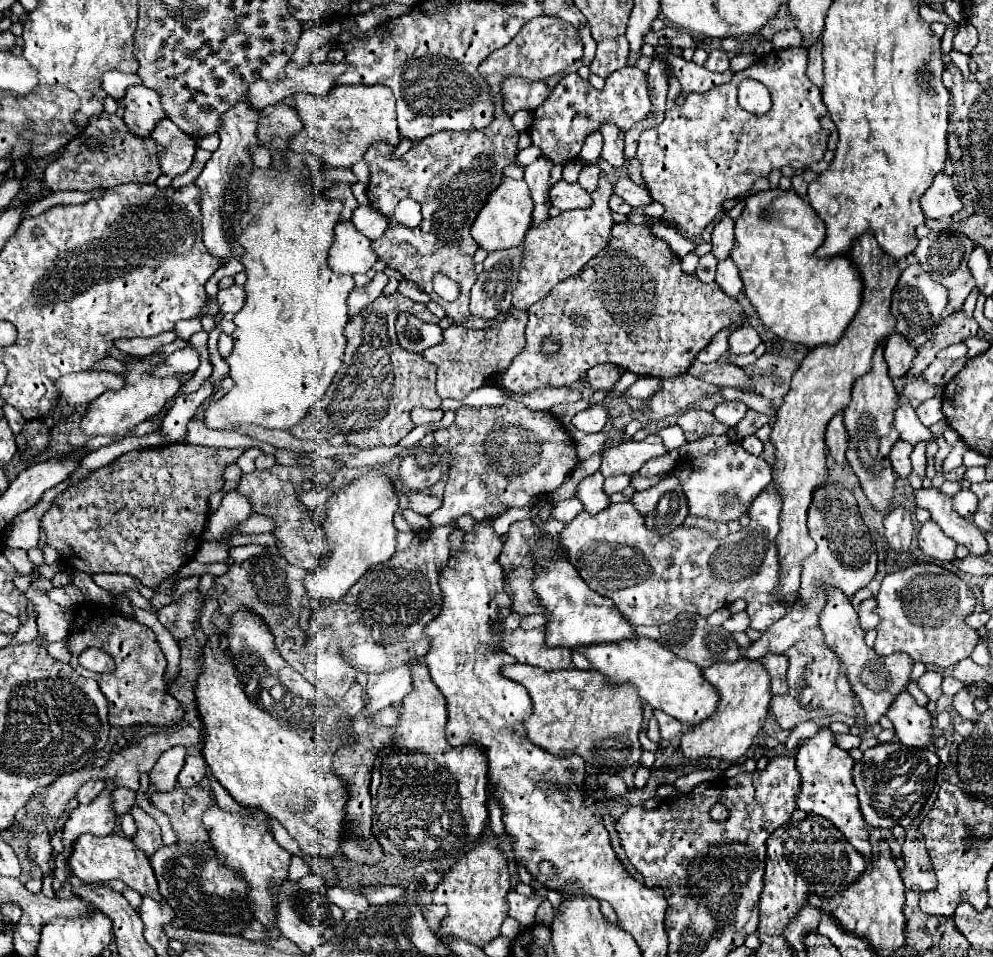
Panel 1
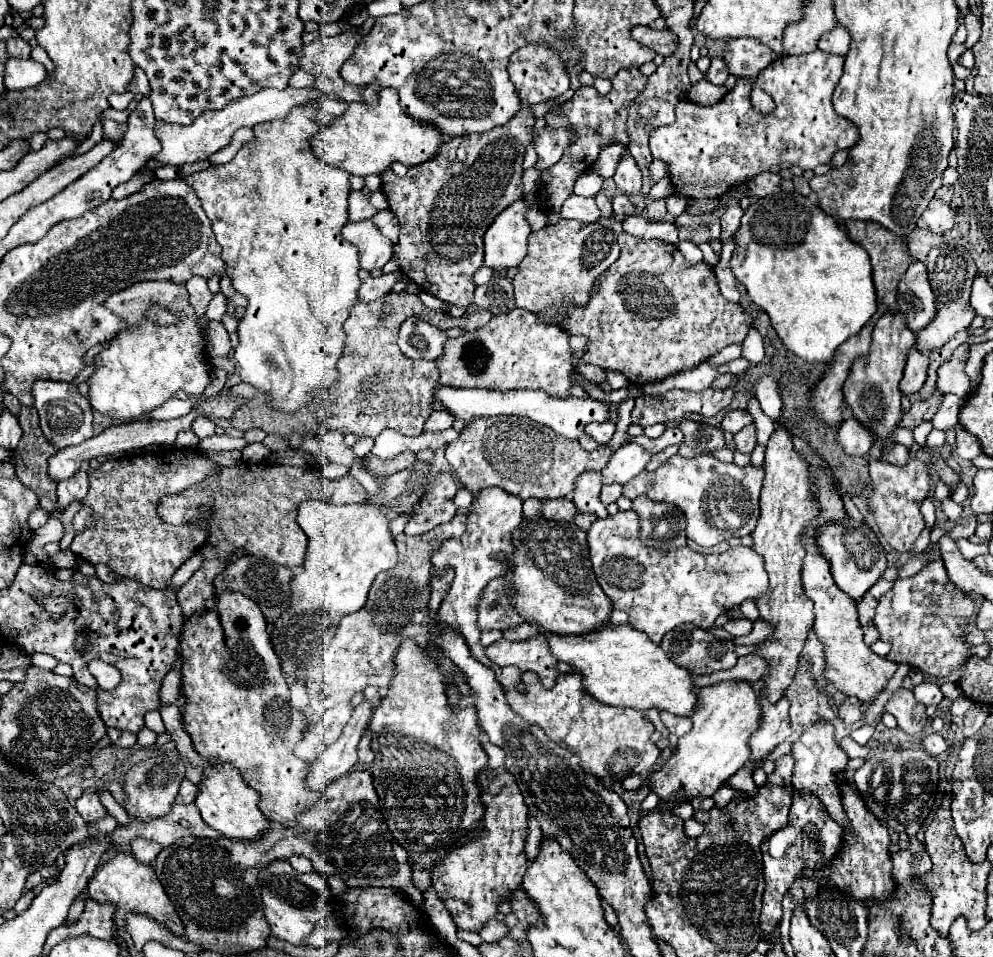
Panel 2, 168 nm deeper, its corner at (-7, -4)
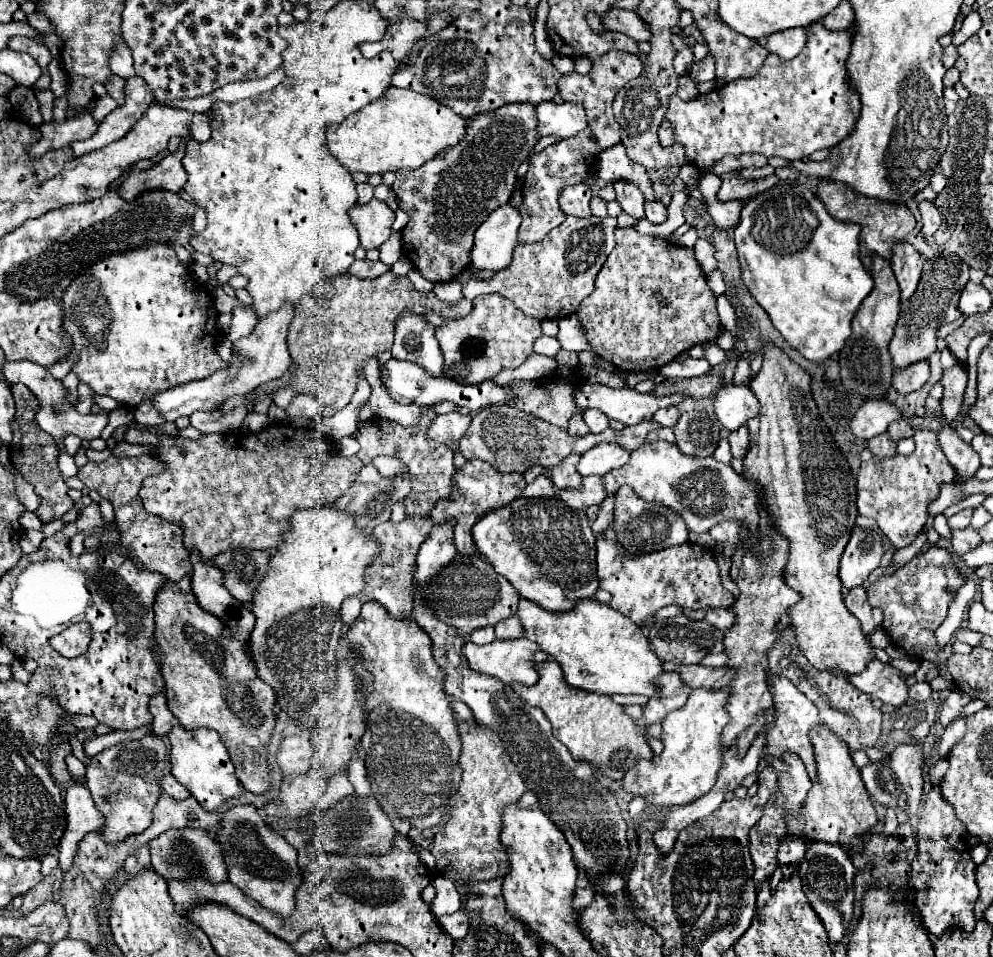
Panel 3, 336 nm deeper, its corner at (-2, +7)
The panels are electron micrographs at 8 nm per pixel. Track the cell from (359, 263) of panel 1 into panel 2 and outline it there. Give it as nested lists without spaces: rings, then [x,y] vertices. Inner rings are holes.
[[[371,220],[345,224],[343,238],[355,244],[355,248],[359,250],[359,264],[363,270],[371,272],[371,270],[383,268],[393,256],[391,252],[393,242],[385,238]]]

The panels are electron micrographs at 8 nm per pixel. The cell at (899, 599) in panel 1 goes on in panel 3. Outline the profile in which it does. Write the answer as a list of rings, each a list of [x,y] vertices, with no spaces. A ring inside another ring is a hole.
[[[930,547],[924,555],[914,557],[902,569],[892,575],[884,575],[868,587],[868,601],[872,607],[880,607],[884,613],[882,629],[890,635],[898,649],[920,661],[936,661],[938,645],[934,631],[948,615],[948,605],[954,601],[956,591],[966,583],[960,575],[950,553],[940,547]]]

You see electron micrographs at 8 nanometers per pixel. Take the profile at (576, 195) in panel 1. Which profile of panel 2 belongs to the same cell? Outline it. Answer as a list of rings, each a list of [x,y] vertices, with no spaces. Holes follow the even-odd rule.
[[[571,194],[561,206],[561,216],[563,218],[575,218],[581,222],[597,222],[601,212],[595,204],[595,198],[583,198],[583,196]]]

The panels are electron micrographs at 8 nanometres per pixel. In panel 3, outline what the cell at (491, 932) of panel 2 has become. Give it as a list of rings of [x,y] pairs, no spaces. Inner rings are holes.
[[[464,909],[452,913],[452,915],[442,915],[438,917],[438,925],[452,937],[452,939],[462,939],[468,933],[468,913]]]

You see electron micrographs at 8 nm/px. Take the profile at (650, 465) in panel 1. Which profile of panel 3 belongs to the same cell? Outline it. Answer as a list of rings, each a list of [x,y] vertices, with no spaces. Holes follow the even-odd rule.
[[[668,427],[654,429],[652,433],[648,433],[646,439],[648,439],[650,443],[652,443],[652,441],[668,441],[668,443],[676,443],[676,439],[674,439],[674,431],[668,429]]]

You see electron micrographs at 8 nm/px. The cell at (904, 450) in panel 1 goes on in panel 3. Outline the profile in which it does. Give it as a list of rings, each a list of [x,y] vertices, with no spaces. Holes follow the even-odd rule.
[[[882,433],[882,435],[874,437],[874,439],[868,439],[868,441],[866,441],[866,447],[868,447],[868,449],[872,451],[872,455],[876,455],[876,457],[892,457],[892,455],[896,455],[896,443],[890,441],[888,433]]]

